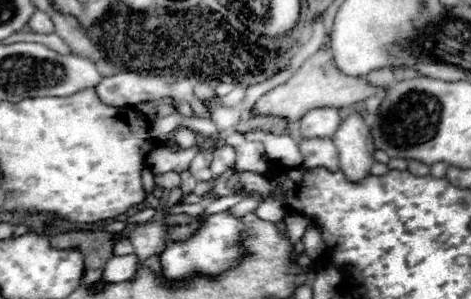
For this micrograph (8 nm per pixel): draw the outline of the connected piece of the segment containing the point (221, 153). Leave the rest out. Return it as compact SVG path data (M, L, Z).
M224 145L224 147L214 149L214 161L212 161L214 177L218 177L226 169L230 169L234 165L234 159L236 159L236 149L232 145Z

